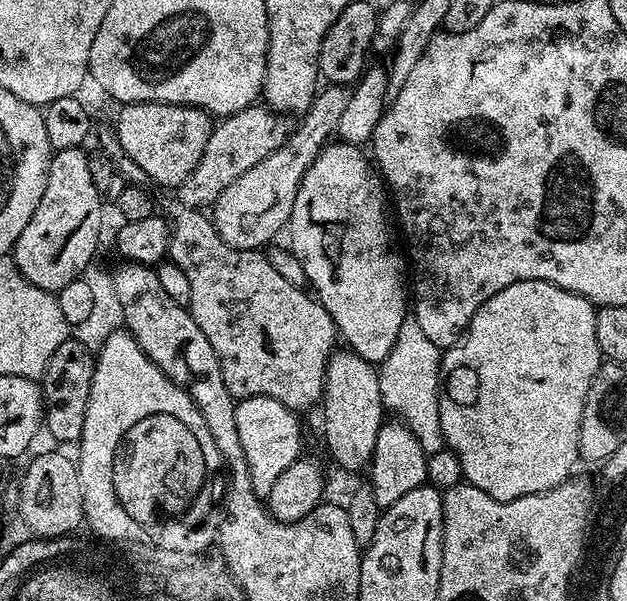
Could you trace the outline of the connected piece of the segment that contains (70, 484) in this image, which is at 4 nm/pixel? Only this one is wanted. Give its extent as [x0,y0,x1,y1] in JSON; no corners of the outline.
[19,452,83,538]

